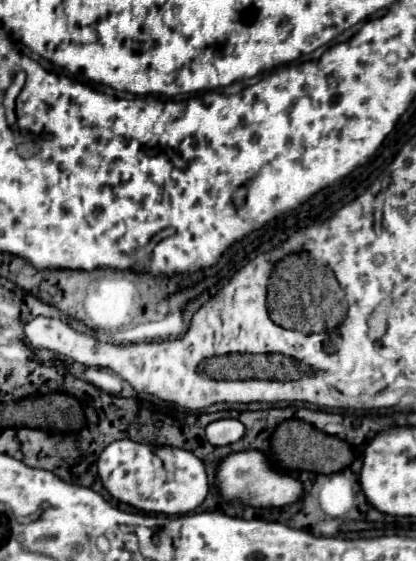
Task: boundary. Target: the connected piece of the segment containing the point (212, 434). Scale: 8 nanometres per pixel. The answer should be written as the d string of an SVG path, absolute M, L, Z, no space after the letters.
M216 420L212 424L206 426L206 440L212 446L226 446L226 444L234 444L244 436L244 424L240 420Z

